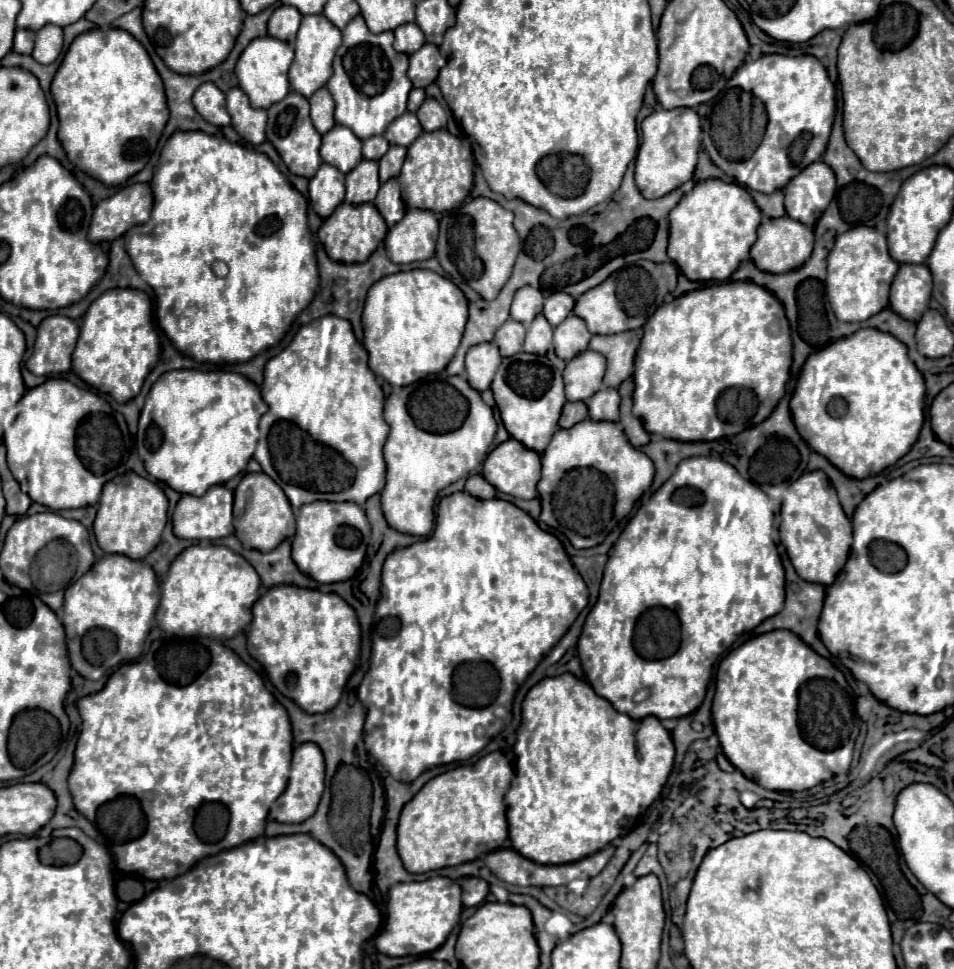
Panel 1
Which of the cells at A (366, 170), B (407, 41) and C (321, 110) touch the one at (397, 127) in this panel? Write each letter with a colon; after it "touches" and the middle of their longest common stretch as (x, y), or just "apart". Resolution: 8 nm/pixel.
A: apart
B: apart
C: apart

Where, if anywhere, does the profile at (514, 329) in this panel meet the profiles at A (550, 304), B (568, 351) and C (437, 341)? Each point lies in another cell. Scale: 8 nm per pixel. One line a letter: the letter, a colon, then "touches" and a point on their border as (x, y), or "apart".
A: apart
B: apart
C: apart

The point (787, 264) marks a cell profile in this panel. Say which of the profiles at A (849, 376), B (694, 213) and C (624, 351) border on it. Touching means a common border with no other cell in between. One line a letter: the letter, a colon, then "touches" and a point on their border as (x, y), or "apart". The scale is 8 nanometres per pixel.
A: apart
B: touches (755, 239)
C: apart

